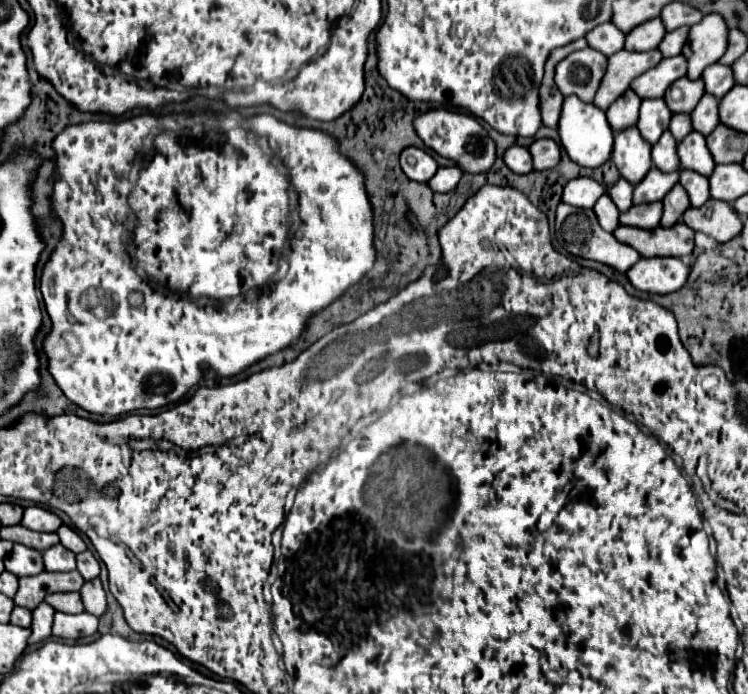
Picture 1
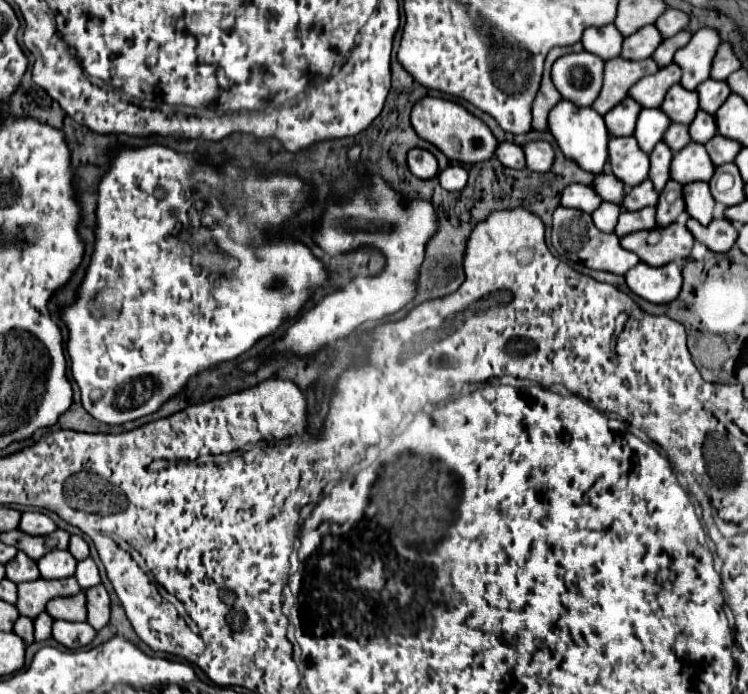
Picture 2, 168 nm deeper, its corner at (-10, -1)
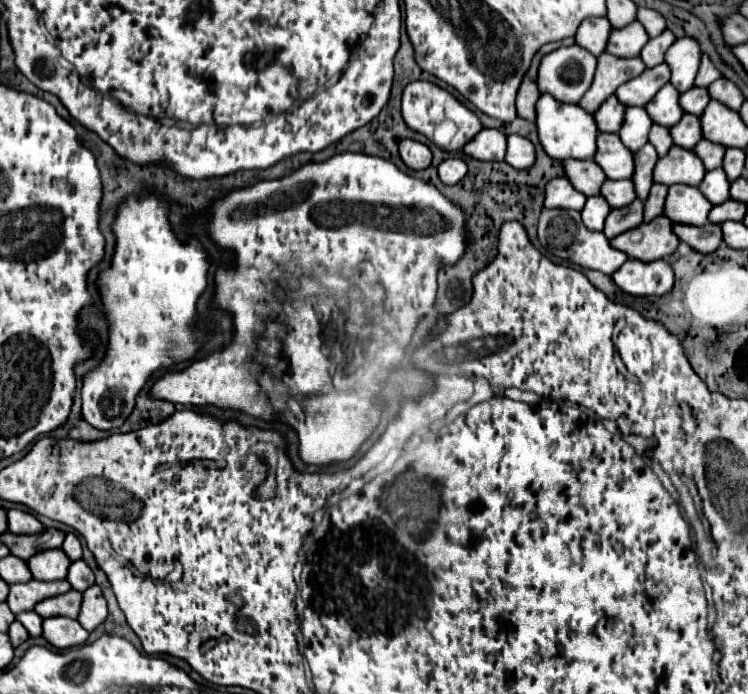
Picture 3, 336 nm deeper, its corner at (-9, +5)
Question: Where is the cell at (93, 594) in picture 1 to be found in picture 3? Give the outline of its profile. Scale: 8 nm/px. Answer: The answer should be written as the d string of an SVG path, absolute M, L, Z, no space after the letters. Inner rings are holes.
M91 585L87 591L83 591L83 603L79 621L87 631L93 631L99 627L107 617L107 601L99 589L99 585Z

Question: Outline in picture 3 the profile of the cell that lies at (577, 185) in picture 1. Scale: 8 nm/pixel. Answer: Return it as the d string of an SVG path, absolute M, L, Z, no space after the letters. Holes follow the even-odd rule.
M567 177L551 179L545 189L545 207L581 211L585 201L587 201L587 197L581 191L577 191Z

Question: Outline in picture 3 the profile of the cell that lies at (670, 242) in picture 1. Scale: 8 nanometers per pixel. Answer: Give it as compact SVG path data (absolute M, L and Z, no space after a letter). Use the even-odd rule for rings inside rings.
M659 215L651 223L643 223L637 229L625 231L609 243L615 249L625 251L631 259L657 261L657 259L665 259L677 251L679 237L673 233L671 219L665 215Z

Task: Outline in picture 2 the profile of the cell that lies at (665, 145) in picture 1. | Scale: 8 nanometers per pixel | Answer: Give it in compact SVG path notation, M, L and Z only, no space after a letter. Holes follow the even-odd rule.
M660 141L650 153L650 173L648 173L648 179L652 181L654 189L658 189L658 193L664 189L666 181L670 179L670 161L672 161L672 151L666 147L666 143Z

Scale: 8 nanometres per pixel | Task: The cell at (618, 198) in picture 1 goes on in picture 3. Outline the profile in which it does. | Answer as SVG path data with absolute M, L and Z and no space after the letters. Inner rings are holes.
M567 159L563 161L567 179L577 187L577 191L585 193L587 197L591 195L601 195L601 185L605 183L605 173L593 159L577 161L577 159Z

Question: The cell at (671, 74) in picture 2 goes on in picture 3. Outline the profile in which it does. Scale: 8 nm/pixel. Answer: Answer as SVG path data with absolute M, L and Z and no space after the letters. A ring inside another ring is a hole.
M661 63L653 69L645 69L639 77L631 79L629 83L623 83L615 91L615 95L617 95L617 99L621 99L621 103L625 103L629 107L631 105L645 107L669 79L671 79L671 71L665 63Z

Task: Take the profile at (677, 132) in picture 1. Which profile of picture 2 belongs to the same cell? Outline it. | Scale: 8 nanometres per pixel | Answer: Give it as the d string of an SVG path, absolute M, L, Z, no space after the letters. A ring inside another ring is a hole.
M670 123L670 127L666 129L662 141L670 147L672 153L684 149L690 143L690 135L688 135L688 125L680 125L680 123Z

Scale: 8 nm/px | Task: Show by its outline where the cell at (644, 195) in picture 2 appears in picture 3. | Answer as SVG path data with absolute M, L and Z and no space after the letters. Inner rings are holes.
M607 179L603 183L603 187L601 187L601 195L611 203L613 209L627 207L629 203L633 203L637 199L637 195L635 195L635 183L631 179L623 179L623 181Z

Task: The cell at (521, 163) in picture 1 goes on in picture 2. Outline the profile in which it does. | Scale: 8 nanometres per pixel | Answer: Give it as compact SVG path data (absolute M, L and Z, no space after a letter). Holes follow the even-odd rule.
M498 143L498 147L496 147L496 151L494 151L494 157L502 163L502 165L506 165L506 167L510 167L510 169L524 169L526 165L524 165L524 153L522 153L522 147L518 147L518 145L514 145L514 143Z

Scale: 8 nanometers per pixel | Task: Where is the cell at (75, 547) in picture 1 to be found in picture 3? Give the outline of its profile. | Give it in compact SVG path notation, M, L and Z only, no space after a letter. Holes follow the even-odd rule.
M67 533L65 543L63 543L63 551L67 553L67 557L71 561L81 559L81 541L79 541L79 537L75 533Z

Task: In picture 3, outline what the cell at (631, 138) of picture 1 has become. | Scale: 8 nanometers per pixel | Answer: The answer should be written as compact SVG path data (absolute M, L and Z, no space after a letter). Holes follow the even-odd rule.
M617 133L597 135L595 161L601 165L609 179L631 179L635 171L633 151L629 151Z

